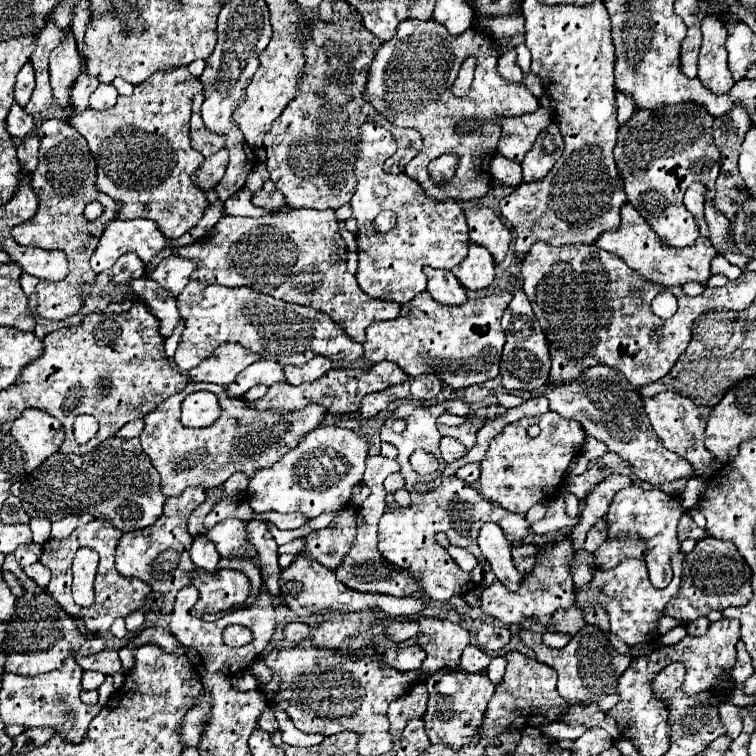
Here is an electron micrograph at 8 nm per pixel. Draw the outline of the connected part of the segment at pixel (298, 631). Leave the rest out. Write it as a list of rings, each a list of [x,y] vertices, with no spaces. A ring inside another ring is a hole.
[[[291,621],[291,623],[287,623],[287,627],[283,629],[283,637],[285,637],[285,641],[289,641],[289,643],[299,643],[299,641],[311,637],[311,627],[305,625],[305,623],[299,623],[299,621]]]

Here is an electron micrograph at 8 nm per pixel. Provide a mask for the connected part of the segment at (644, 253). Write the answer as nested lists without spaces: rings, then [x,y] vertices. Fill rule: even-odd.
[[[693,183],[685,191],[685,207],[691,213],[695,213],[695,221],[701,229],[701,237],[691,247],[683,247],[683,249],[663,247],[659,237],[653,233],[653,229],[647,225],[647,221],[637,213],[637,209],[631,203],[625,203],[621,207],[621,225],[619,225],[619,229],[601,233],[601,237],[595,241],[595,245],[599,249],[605,249],[605,251],[621,257],[633,271],[637,271],[649,283],[665,285],[665,287],[685,285],[689,281],[707,283],[707,279],[711,277],[711,273],[709,273],[711,259],[717,255],[717,251],[713,249],[713,245],[709,241],[709,229],[707,229],[707,221],[705,221],[705,215],[703,215],[703,203],[705,203],[705,185],[703,183]]]

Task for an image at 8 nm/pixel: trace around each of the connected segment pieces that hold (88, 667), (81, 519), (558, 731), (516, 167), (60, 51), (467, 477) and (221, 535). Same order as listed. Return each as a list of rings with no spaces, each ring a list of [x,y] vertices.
[[[105,649],[97,655],[89,655],[89,657],[77,657],[75,661],[81,665],[81,669],[85,671],[99,671],[103,675],[113,675],[117,671],[121,671],[121,659],[117,655],[117,649]]]
[[[69,515],[61,521],[55,521],[53,523],[53,529],[51,529],[51,539],[65,539],[69,537],[81,523],[89,523],[93,517],[89,515]]]
[[[557,721],[557,723],[551,723],[543,729],[543,733],[547,737],[553,737],[553,739],[579,739],[581,737],[581,731],[587,731],[591,727],[587,725],[567,725],[563,721]]]
[[[501,155],[493,157],[493,161],[491,161],[491,175],[497,181],[501,181],[503,185],[513,185],[513,187],[523,181],[521,179],[521,165],[513,163],[513,161],[507,161]]]
[[[67,27],[67,37],[57,45],[49,55],[49,73],[51,73],[51,87],[53,97],[59,107],[69,103],[69,93],[73,89],[73,81],[81,75],[83,59],[77,51],[75,37]]]
[[[479,463],[465,465],[465,467],[461,467],[455,475],[457,475],[461,481],[465,481],[467,485],[473,485],[473,483],[479,479]]]
[[[219,521],[213,525],[213,529],[207,529],[205,537],[209,537],[221,557],[237,557],[237,555],[249,555],[251,559],[257,557],[255,547],[247,541],[245,533],[245,521]]]

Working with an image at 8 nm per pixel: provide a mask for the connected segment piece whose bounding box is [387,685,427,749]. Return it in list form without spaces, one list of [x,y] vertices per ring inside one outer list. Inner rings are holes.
[[[415,685],[407,695],[399,697],[389,705],[389,723],[391,723],[391,733],[393,733],[393,749],[399,747],[399,737],[401,729],[407,725],[409,719],[423,717],[427,707],[427,689],[425,685]]]

